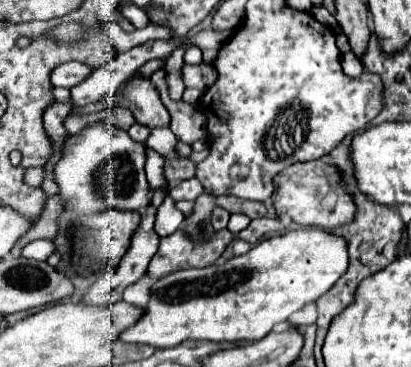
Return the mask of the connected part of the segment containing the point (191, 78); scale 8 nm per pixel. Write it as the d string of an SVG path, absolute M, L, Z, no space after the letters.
M209 63L182 65L183 82L186 88L204 89L210 87L216 79L216 71Z

